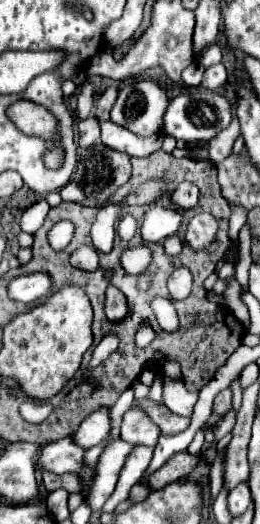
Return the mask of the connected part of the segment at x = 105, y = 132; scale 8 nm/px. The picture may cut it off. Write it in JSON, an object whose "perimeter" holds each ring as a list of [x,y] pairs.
{"perimeter":[[[113,122],[101,124],[101,142],[113,150],[121,150],[135,158],[147,158],[153,152],[157,152],[163,144],[163,136],[137,136]]]}

